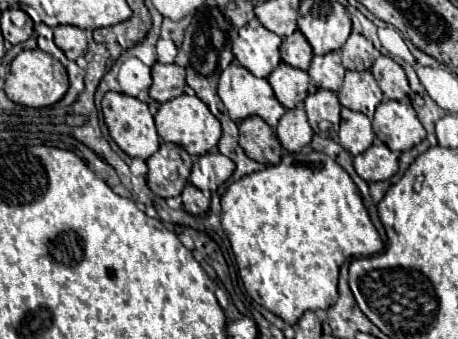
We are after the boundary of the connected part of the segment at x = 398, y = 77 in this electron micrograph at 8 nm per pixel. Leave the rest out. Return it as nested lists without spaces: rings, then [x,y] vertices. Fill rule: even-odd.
[[[380,56],[374,64],[372,64],[372,74],[380,86],[380,90],[392,98],[392,100],[402,100],[408,96],[410,92],[410,84],[406,78],[404,68],[394,62],[390,56]]]

